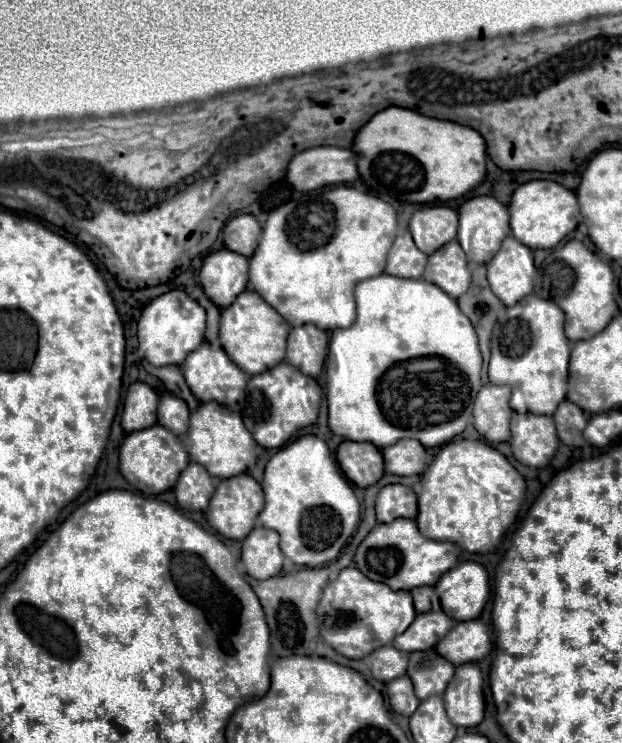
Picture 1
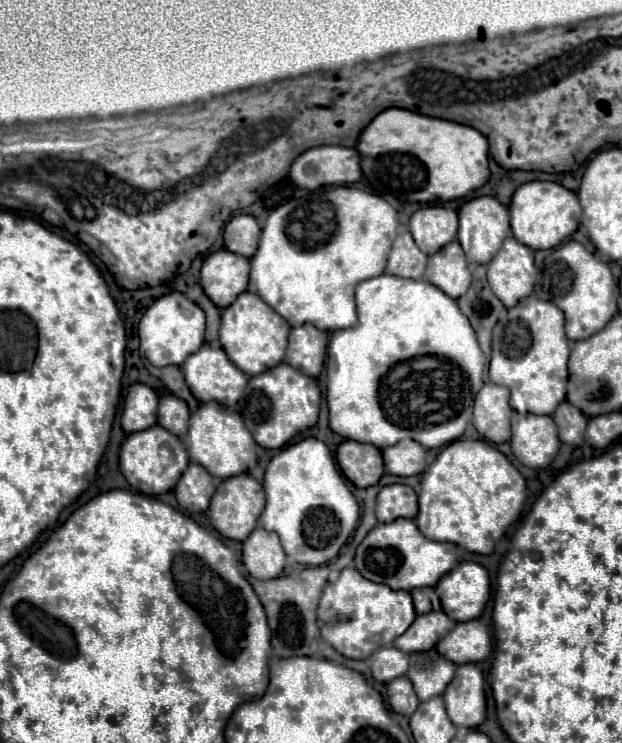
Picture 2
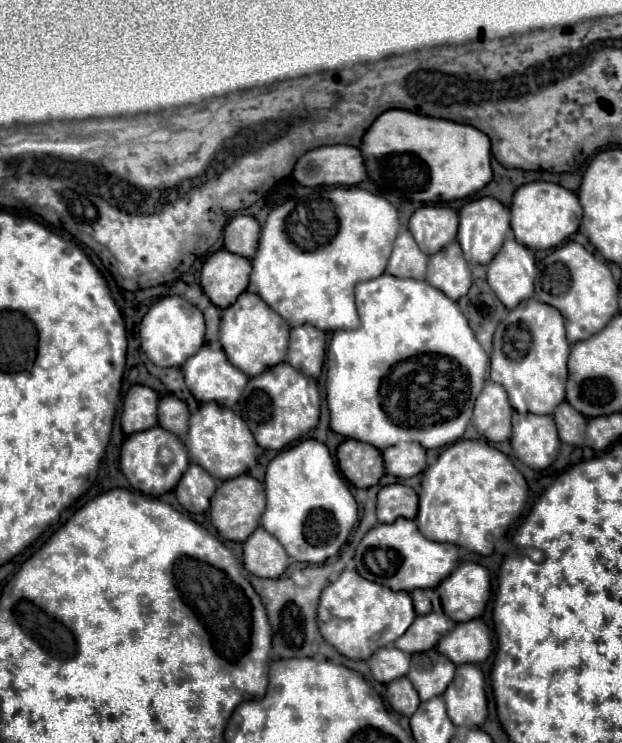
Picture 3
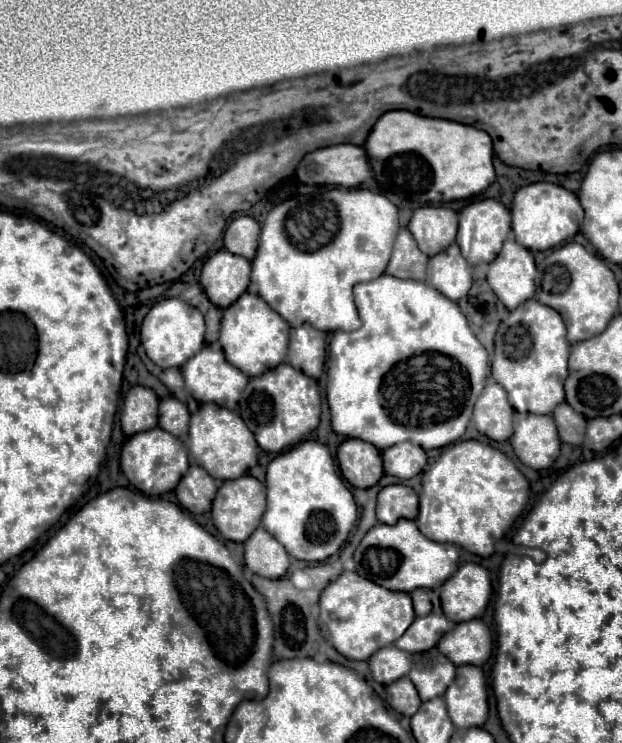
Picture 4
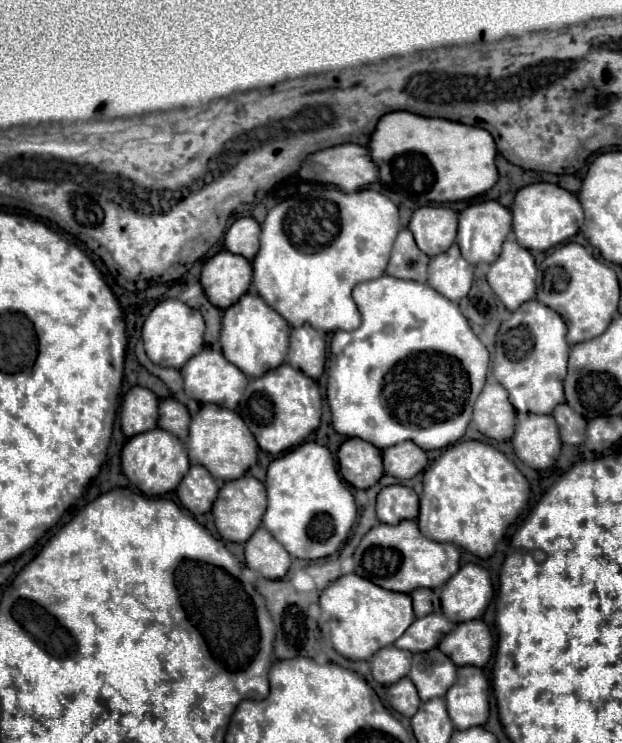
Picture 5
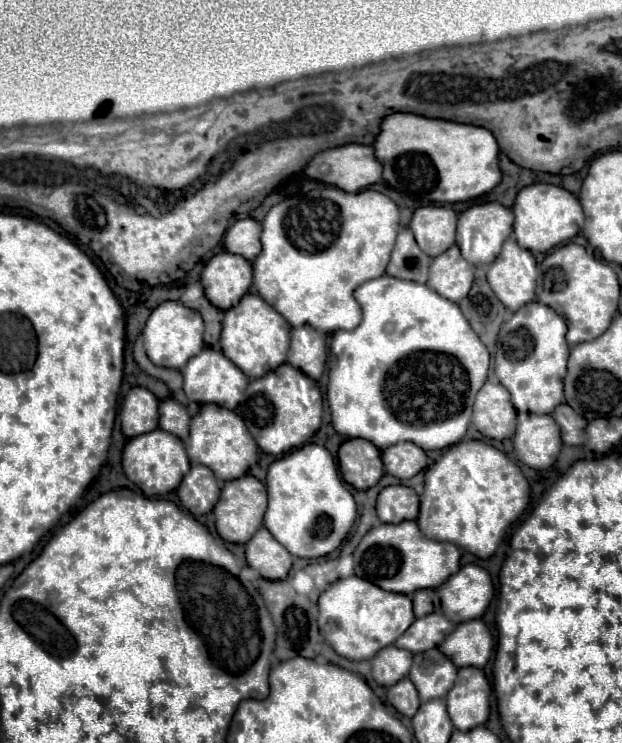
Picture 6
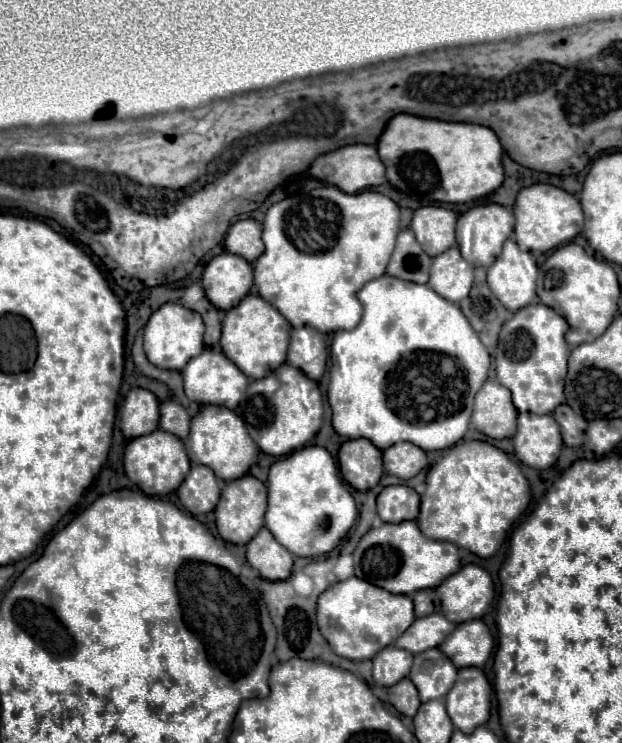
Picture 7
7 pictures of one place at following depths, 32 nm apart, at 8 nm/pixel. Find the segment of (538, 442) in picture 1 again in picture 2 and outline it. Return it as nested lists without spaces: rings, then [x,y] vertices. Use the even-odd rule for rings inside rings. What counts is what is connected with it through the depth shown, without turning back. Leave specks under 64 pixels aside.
[[[514,411],[512,418],[512,440],[510,440],[512,452],[514,456],[528,468],[546,468],[558,448],[560,448],[560,440],[558,440],[558,432],[556,432],[556,424],[550,416],[536,416],[536,414],[527,413],[520,414]]]

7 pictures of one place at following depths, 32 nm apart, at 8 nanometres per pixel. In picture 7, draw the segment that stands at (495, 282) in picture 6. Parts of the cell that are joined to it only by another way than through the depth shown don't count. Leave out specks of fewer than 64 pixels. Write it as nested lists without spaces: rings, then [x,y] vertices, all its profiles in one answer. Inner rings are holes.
[[[512,238],[504,242],[502,254],[488,268],[490,290],[512,312],[536,300],[536,278],[536,258],[520,250]]]

